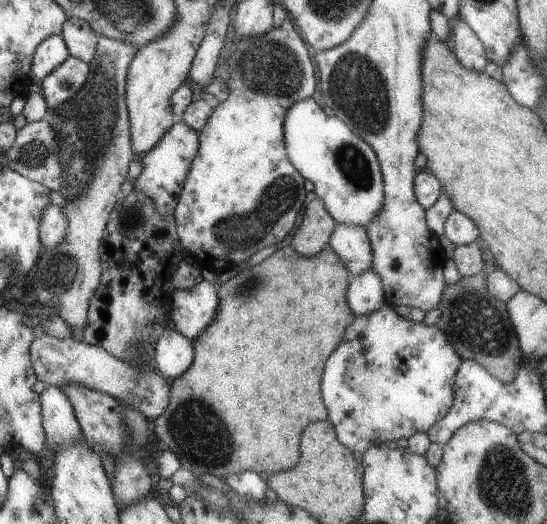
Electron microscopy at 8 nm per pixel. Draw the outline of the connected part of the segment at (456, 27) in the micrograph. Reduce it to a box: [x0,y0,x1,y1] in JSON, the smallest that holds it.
[449,16,488,71]

